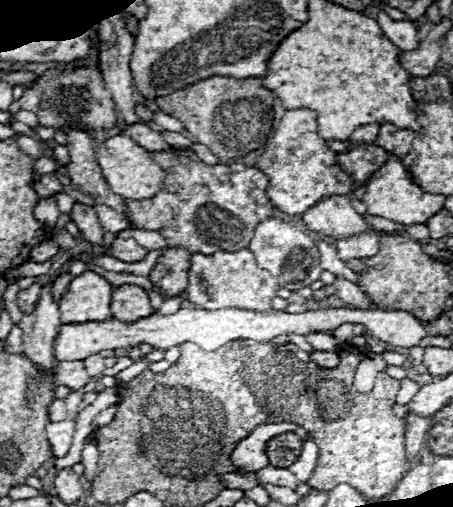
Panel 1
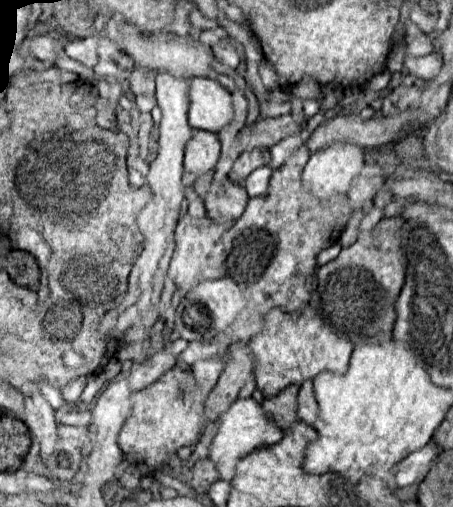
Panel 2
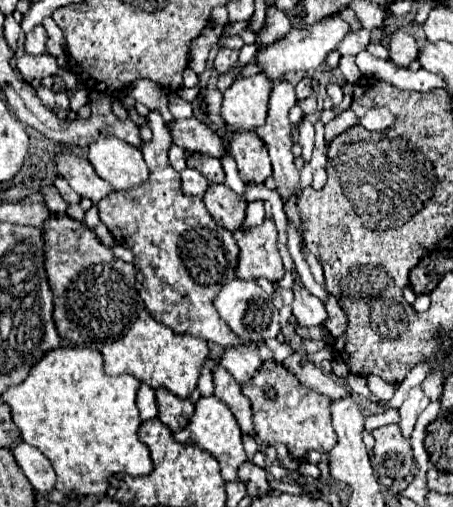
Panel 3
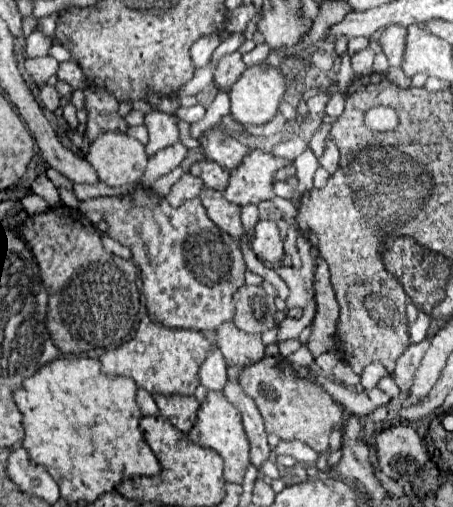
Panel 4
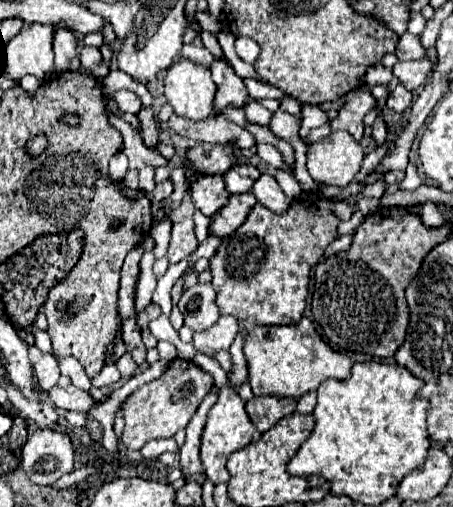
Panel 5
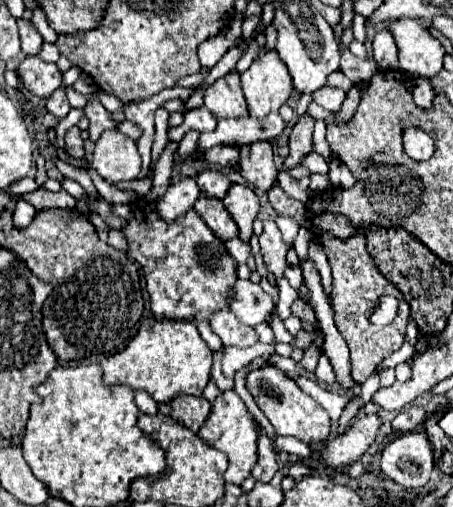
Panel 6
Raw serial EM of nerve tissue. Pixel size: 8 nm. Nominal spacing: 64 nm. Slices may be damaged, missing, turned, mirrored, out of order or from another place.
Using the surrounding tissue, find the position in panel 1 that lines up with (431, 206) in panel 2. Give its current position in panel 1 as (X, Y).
(135, 64)

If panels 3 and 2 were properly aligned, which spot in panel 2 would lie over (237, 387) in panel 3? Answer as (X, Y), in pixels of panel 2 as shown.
(215, 387)

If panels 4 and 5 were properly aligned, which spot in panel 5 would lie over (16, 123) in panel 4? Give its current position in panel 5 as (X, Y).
(436, 123)

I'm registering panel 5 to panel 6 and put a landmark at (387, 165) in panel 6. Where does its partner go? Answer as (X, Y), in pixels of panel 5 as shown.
(65, 165)

